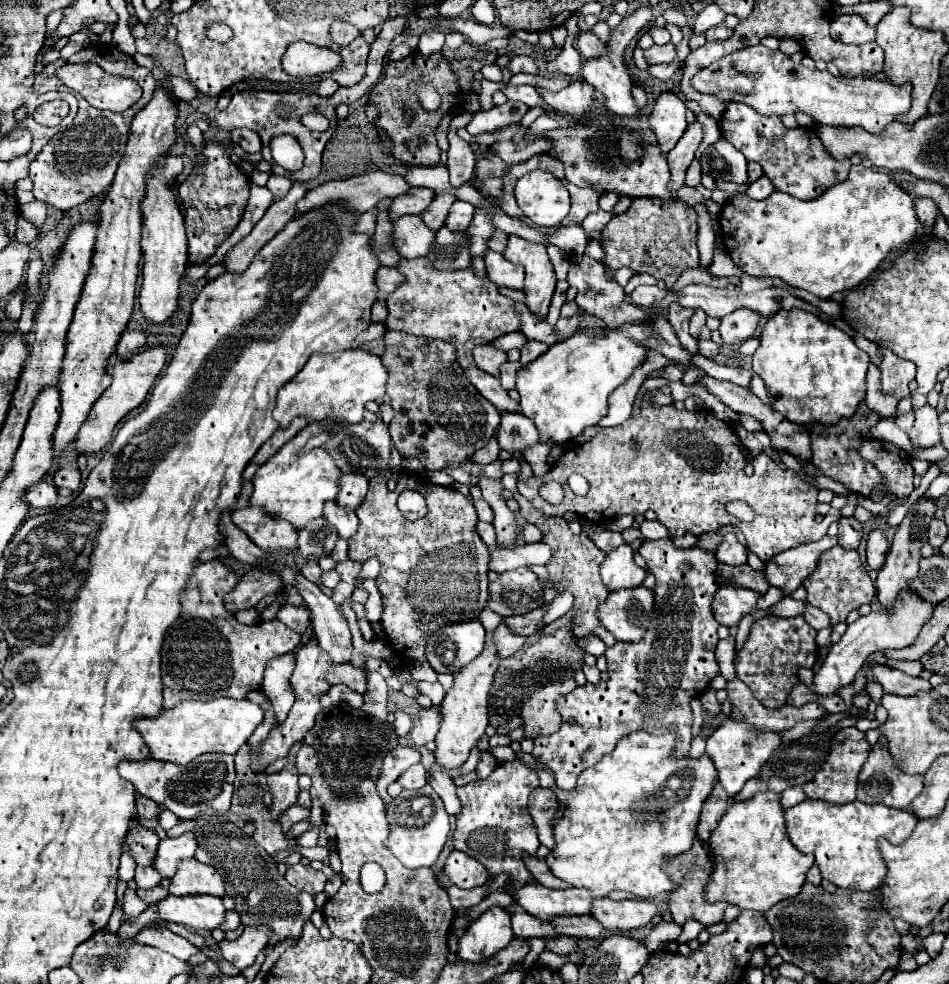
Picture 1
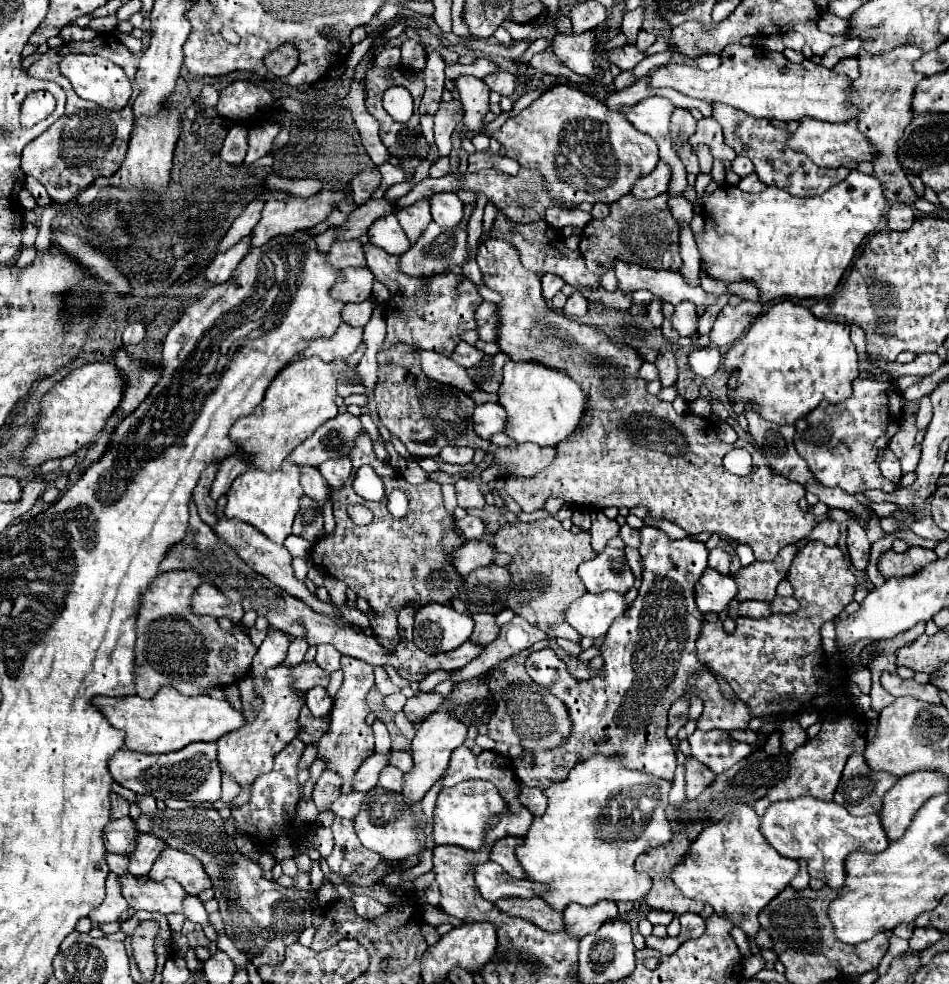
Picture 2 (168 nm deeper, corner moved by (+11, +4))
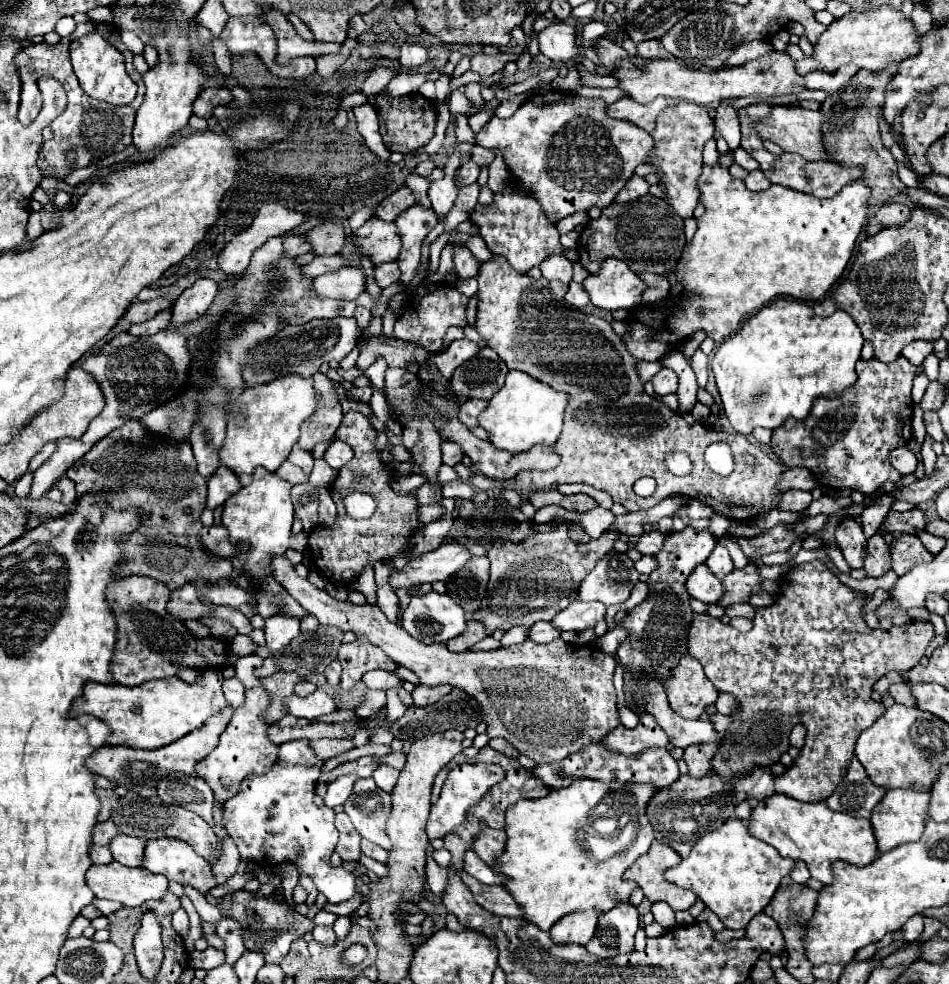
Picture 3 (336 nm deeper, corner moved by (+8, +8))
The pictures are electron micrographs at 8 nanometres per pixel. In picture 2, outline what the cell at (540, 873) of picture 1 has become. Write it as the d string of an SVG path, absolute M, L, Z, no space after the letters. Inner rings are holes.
M504 837L498 839L492 847L490 859L494 863L498 863L508 875L512 875L514 879L526 879L526 875L522 873L522 867L514 855L514 847L520 843L520 837Z

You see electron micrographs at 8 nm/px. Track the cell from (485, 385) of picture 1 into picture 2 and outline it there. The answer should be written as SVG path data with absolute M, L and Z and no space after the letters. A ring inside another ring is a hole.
M420 351L420 365L422 365L422 373L432 381L452 385L466 393L472 393L478 389L472 383L472 379L468 379L466 369L460 367L458 363L452 363L450 357L436 355L434 351Z

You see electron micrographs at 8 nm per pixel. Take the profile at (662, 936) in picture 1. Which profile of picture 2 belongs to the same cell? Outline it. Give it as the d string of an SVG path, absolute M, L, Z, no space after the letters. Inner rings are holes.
M652 909L652 911L648 913L648 921L650 921L652 925L668 925L672 919L674 919L674 915L672 915L672 913L668 913L668 911Z

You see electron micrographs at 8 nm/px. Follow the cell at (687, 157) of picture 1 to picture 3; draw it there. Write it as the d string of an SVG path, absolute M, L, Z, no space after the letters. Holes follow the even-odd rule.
M633 175L633 177L627 181L627 185L623 187L623 191L619 191L619 195L615 197L615 201L619 201L619 203L635 201L635 199L639 199L639 197L647 195L647 193L649 193L649 187L651 187L651 185L647 183L647 179L645 179L645 177Z

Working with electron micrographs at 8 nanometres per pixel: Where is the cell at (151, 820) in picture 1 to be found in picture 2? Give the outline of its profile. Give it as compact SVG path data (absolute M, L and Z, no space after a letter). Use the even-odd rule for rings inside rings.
M112 797L112 809L110 809L110 817L112 819L120 819L120 817L128 817L128 801L124 797Z

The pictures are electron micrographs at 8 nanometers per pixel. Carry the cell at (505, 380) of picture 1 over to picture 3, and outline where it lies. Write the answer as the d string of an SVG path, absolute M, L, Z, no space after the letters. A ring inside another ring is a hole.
M485 347L473 359L455 369L451 377L451 387L455 395L471 399L491 399L503 387L507 373L509 369L499 359L499 355L493 349Z

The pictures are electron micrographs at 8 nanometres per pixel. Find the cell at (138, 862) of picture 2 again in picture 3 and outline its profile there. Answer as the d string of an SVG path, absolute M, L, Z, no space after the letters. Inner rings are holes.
M117 835L111 839L111 853L113 859L119 861L121 865L127 867L139 867L143 863L143 853L145 853L147 839L143 837L133 837L133 835Z

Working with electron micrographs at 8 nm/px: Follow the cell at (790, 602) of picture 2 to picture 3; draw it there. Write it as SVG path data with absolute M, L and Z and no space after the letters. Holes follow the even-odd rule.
M761 591L761 593L755 593L755 595L751 595L749 603L753 603L755 607L769 607L769 605L773 605L773 603L775 603L775 595Z

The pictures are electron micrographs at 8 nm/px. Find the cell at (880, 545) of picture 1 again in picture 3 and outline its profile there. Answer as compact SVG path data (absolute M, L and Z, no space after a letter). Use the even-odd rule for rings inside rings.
M845 517L841 521L841 525L835 531L835 539L839 549L843 551L845 561L857 569L863 567L863 559L865 559L865 547L867 547L867 537L863 535L863 527L859 521L855 521L853 517Z

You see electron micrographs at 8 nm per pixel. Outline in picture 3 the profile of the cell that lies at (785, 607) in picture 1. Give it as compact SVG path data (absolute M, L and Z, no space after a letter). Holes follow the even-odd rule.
M733 603L731 607L727 607L725 615L727 615L727 617L737 617L737 615L741 615L741 617L753 619L753 617L755 617L755 611L757 611L757 607L749 605L749 603Z

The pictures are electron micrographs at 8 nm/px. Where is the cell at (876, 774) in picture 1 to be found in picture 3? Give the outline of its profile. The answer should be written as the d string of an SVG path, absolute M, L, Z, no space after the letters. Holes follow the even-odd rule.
M853 757L849 773L837 785L833 795L827 799L827 805L835 811L843 811L843 813L849 813L855 817L859 815L859 817L869 819L871 809L883 799L885 793L887 793L887 789L871 783L871 779L867 779L867 773L865 773L863 765L859 763L859 759Z

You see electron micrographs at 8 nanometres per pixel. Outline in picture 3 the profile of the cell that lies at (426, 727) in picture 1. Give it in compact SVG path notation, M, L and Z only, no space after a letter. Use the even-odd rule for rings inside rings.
M419 685L415 687L413 695L413 705L415 707L427 707L433 705L435 701L439 701L441 697L445 697L451 691L451 685L437 685L437 687L427 687L427 685Z

